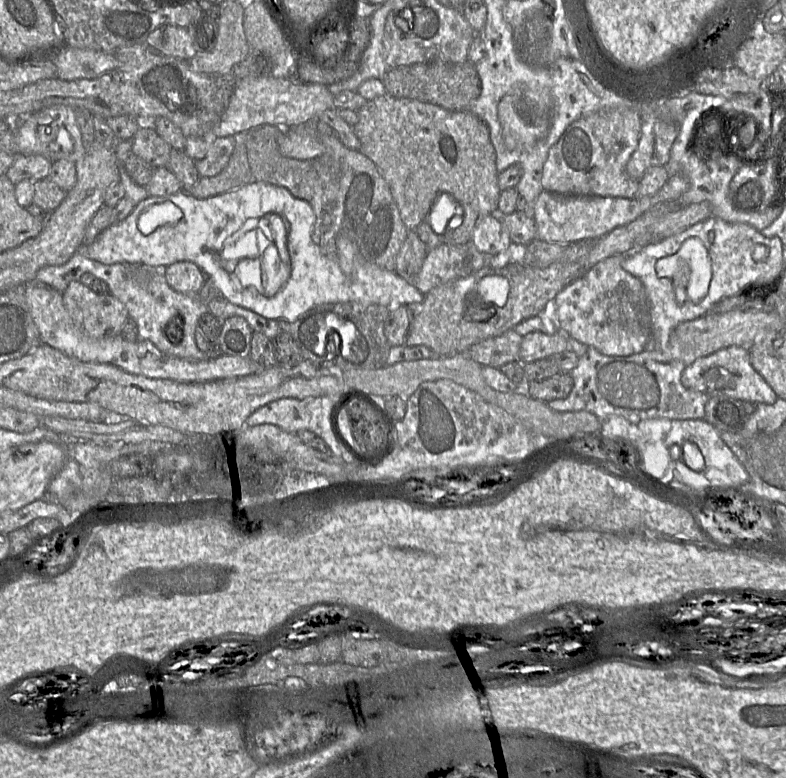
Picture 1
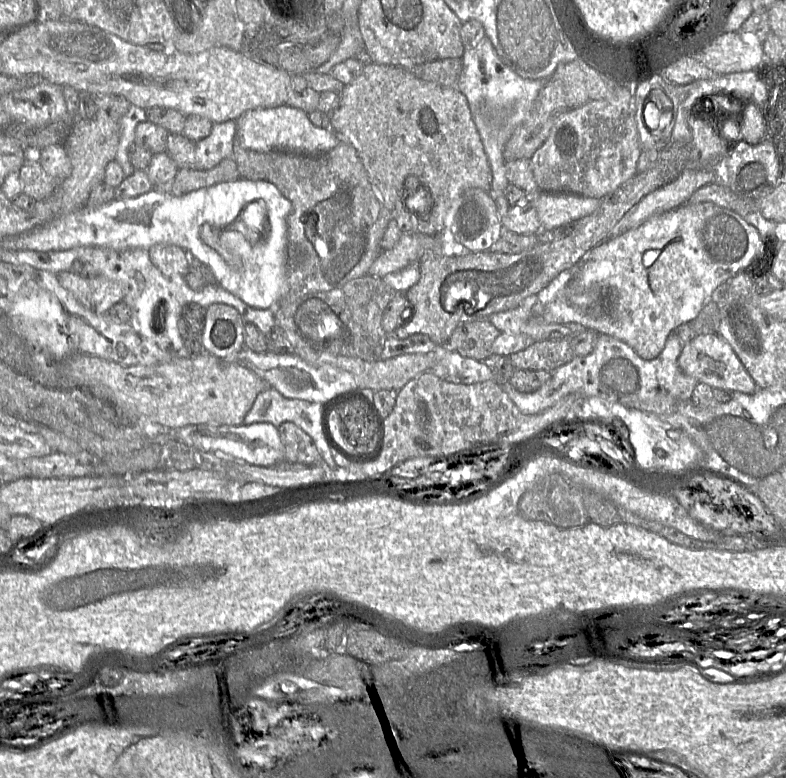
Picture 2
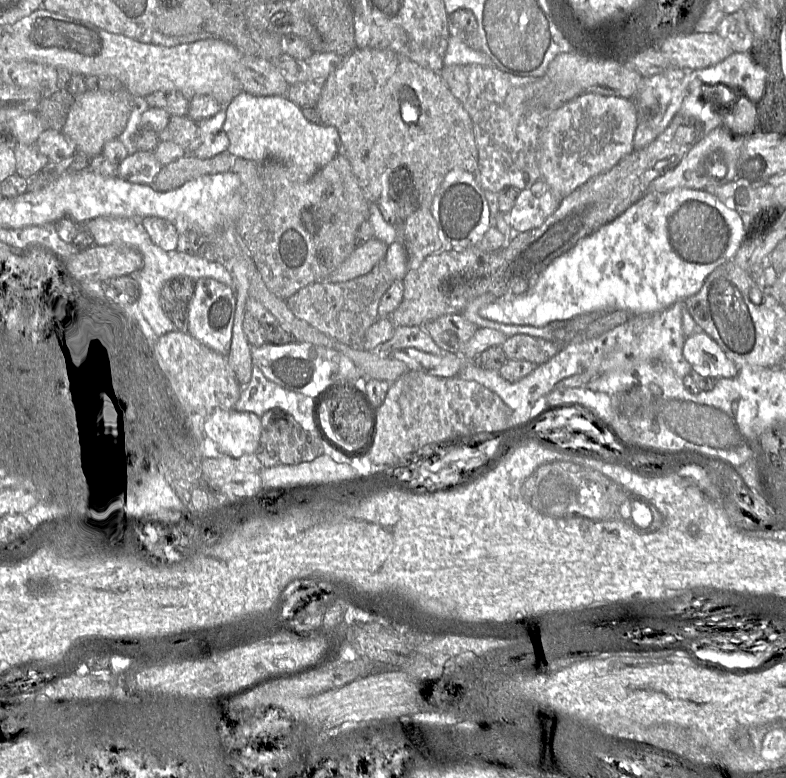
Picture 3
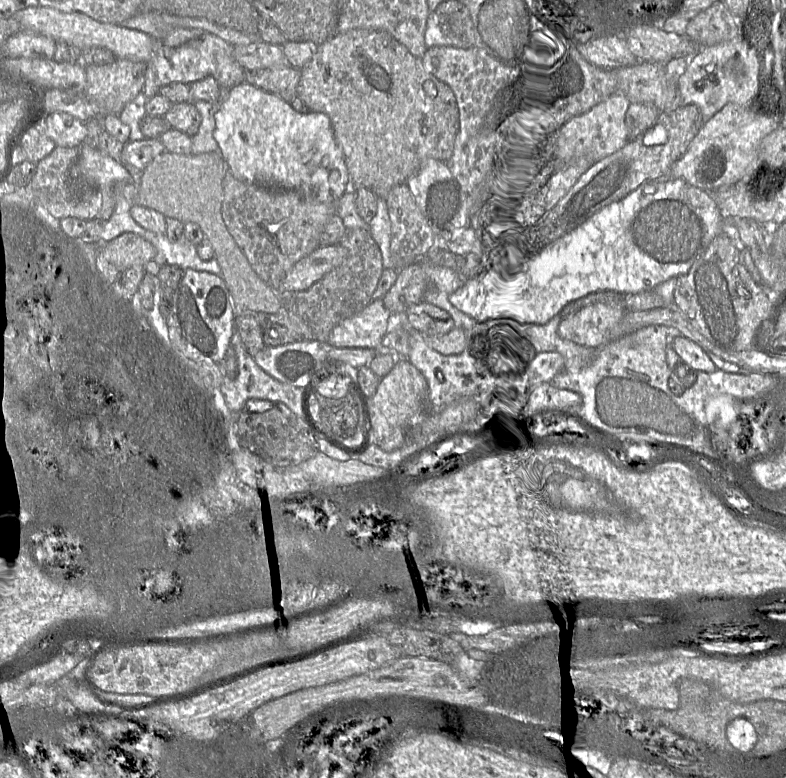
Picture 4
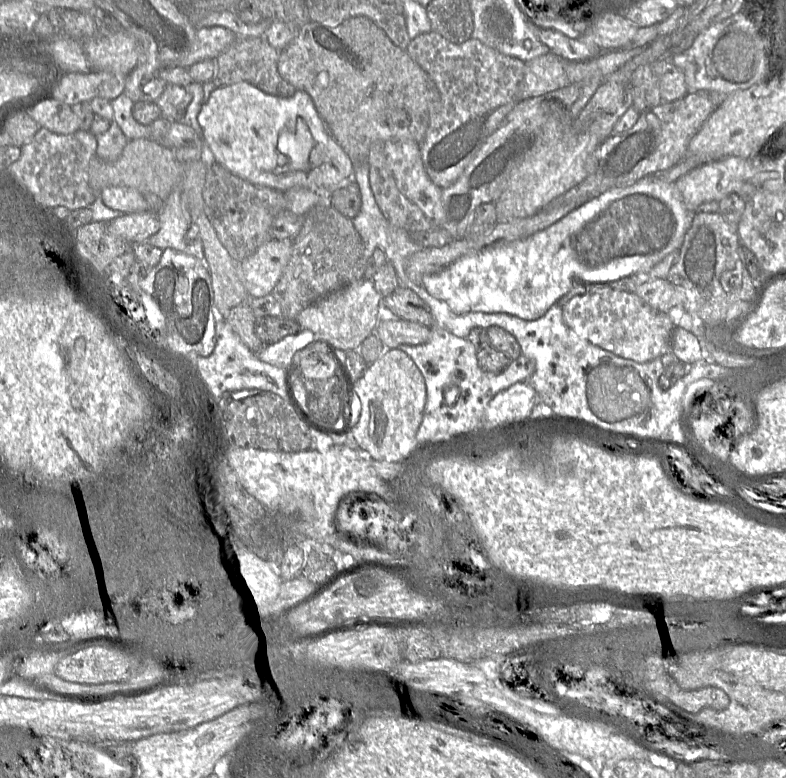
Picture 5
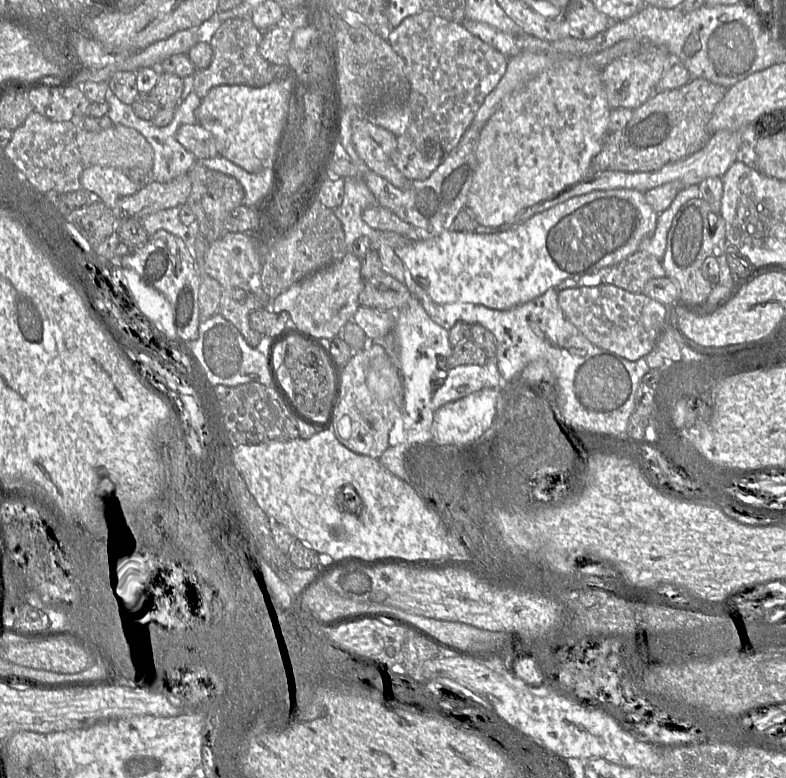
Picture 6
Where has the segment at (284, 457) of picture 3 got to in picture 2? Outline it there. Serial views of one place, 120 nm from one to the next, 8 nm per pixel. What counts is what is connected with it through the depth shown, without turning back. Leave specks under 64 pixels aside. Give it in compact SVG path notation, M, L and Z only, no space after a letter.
M283 422L278 431L285 450L285 461L311 464L321 460L321 454L310 435L293 422Z

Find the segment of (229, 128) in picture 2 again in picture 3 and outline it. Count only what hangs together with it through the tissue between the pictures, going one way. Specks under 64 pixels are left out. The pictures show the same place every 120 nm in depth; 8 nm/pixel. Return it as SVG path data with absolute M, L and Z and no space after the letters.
M225 110L199 122L199 133L188 147L189 154L199 158L210 158L227 152L229 138L225 131Z

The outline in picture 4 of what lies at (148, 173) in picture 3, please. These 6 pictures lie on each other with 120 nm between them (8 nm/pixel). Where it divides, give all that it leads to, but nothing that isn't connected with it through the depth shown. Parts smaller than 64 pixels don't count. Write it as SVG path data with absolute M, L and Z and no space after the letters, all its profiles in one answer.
M142 138L136 141L127 141L120 155L120 163L131 174L137 176L157 155L164 151L159 138Z

